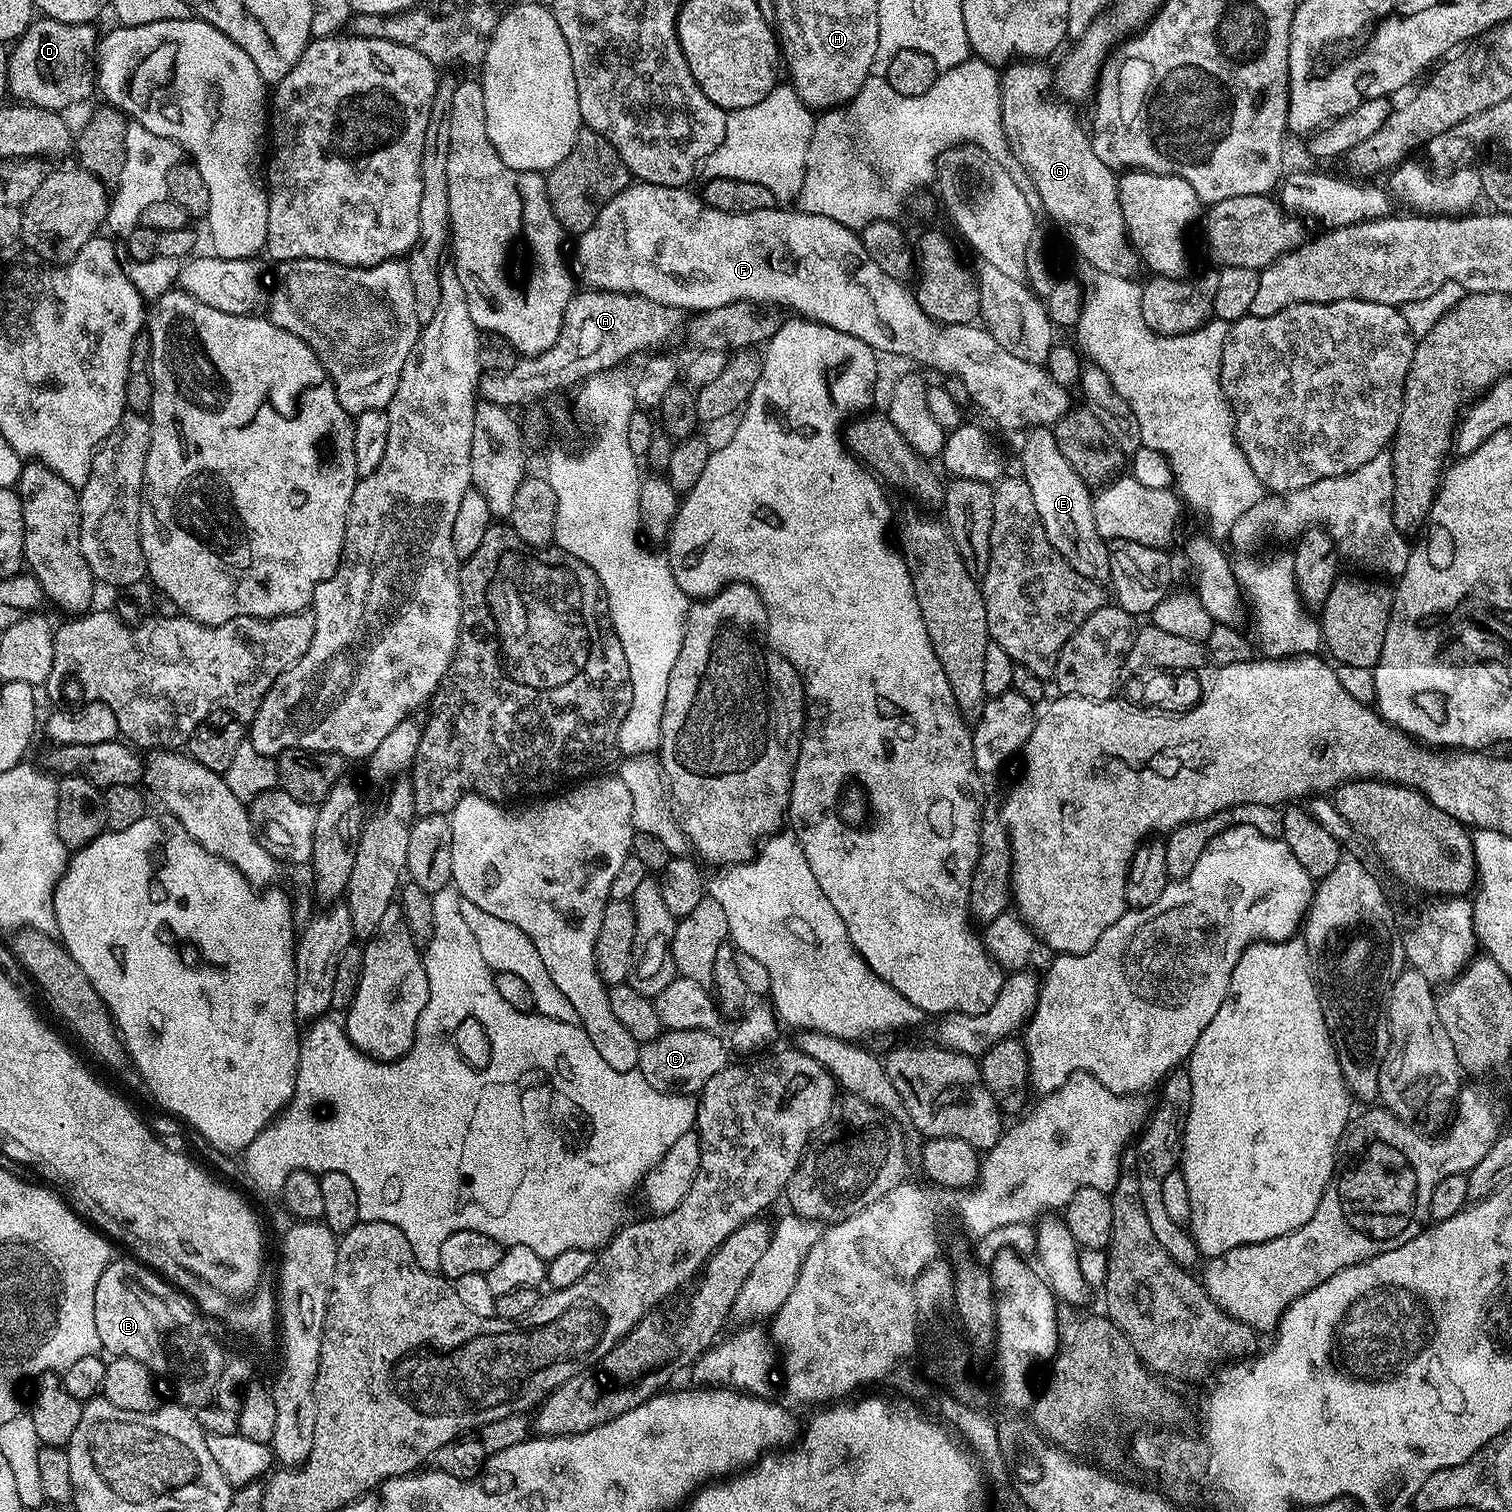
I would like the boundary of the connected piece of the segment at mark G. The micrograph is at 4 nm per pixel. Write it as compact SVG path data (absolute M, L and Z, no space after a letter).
M1024 58L1019 62L1012 62L1003 69L1000 77L1001 82L1001 116L1002 126L1005 130L1005 136L1008 139L1008 144L1012 148L1015 157L1019 159L1019 163L1023 165L1027 179L1032 179L1032 184L1036 187L1036 192L1040 195L1040 200L1044 203L1044 208L1064 227L1064 232L1068 235L1070 243L1076 247L1076 252L1089 264L1092 268L1097 268L1095 271L1101 276L1113 276L1114 278L1136 278L1139 277L1139 272L1142 272L1142 261L1140 256L1132 246L1131 240L1128 239L1128 231L1126 230L1126 222L1122 218L1122 206L1120 205L1120 185L1118 176L1113 169L1106 166L1106 162L1102 162L1102 158L1098 158L1098 154L1094 154L1092 142L1089 133L1082 125L1076 121L1076 116L1071 112L1067 103L1061 102L1059 99L1048 100L1048 91L1053 91L1054 88L1054 72L1053 69L1048 69L1044 62L1033 62L1031 59Z

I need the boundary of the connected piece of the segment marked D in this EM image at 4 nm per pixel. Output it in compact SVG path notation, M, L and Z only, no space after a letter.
M47 18L33 19L32 25L11 45L8 58L8 92L17 101L39 108L65 110L71 104L80 104L94 92L94 61L98 32L92 24L67 24Z

